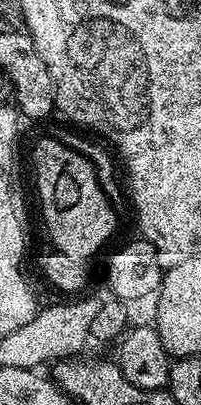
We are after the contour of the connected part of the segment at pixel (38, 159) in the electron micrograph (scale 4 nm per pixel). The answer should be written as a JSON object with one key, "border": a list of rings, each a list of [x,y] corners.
{"border":[[[57,136],[42,138],[34,146],[34,186],[42,205],[42,222],[50,237],[50,246],[64,252],[64,256],[90,260],[90,257],[114,234],[116,207],[110,202],[89,159],[78,150],[66,146]]]}

